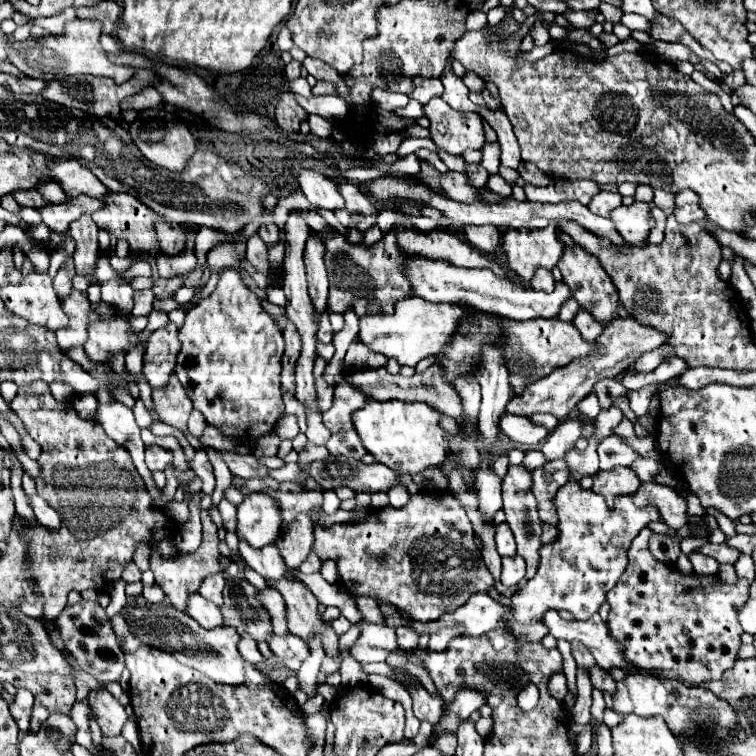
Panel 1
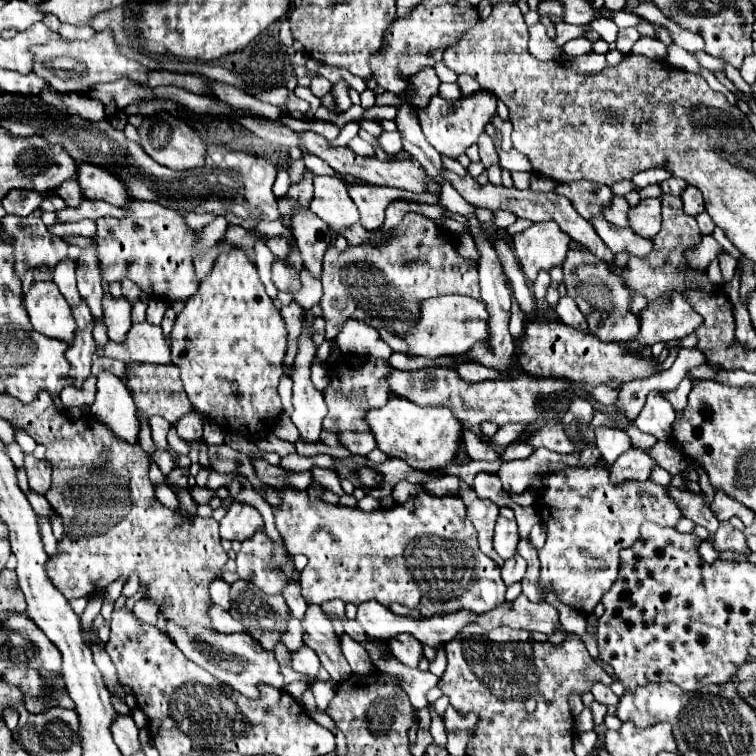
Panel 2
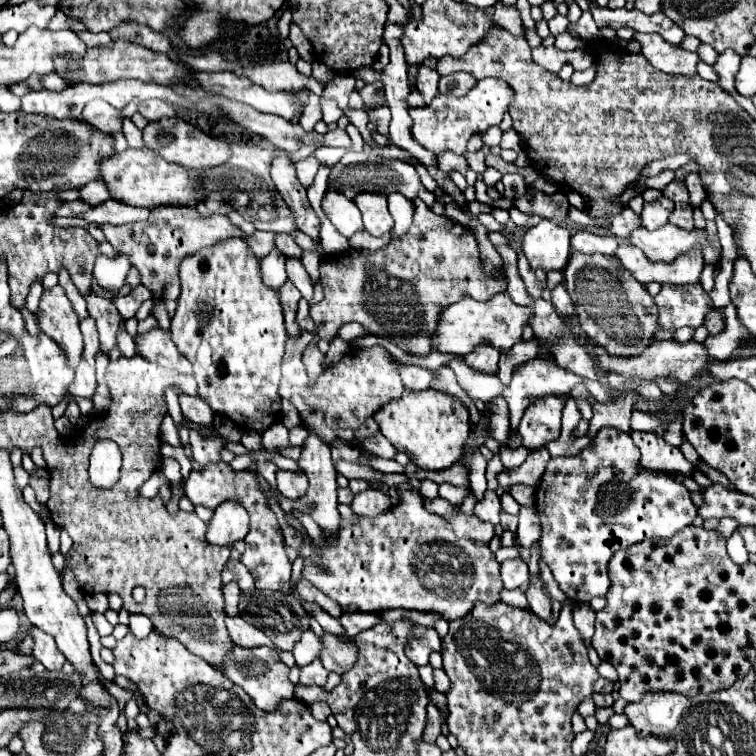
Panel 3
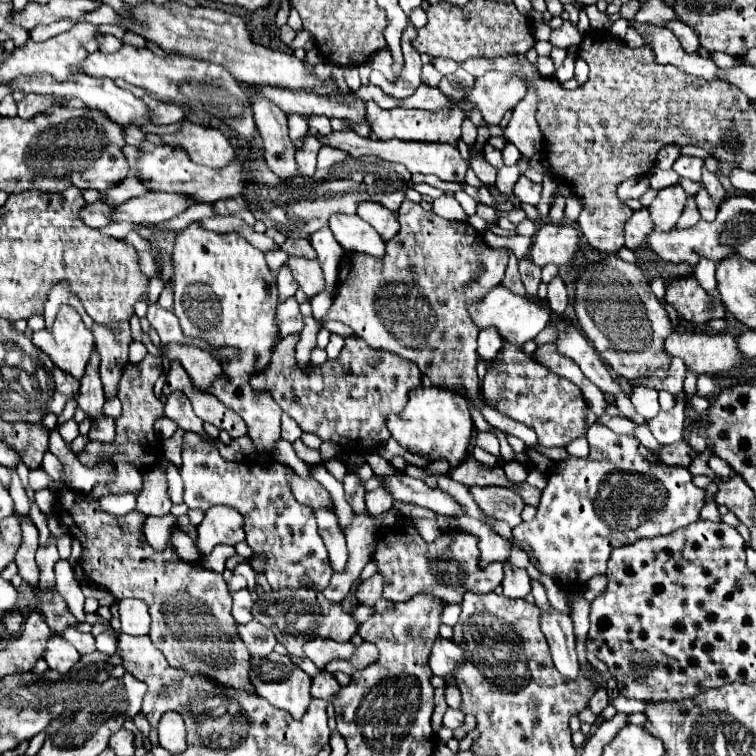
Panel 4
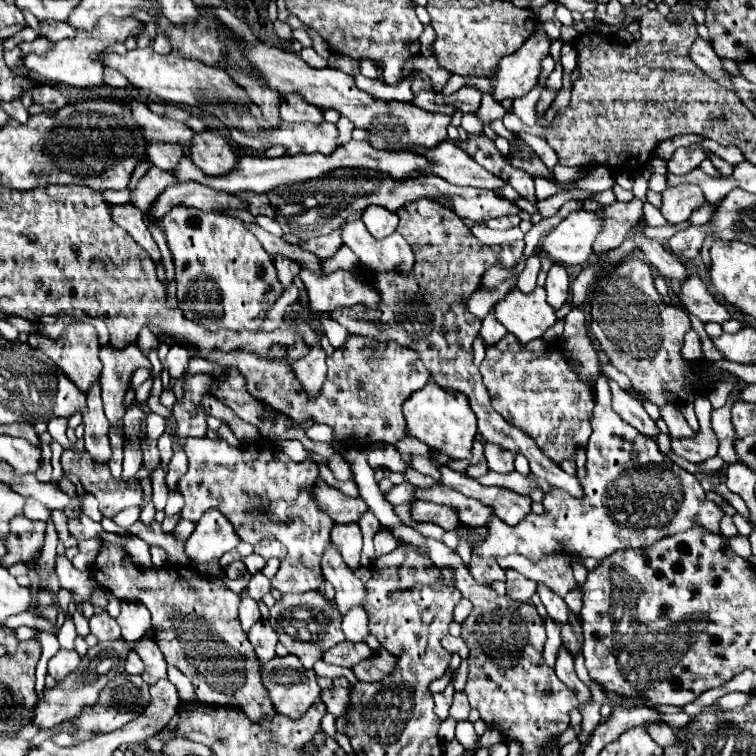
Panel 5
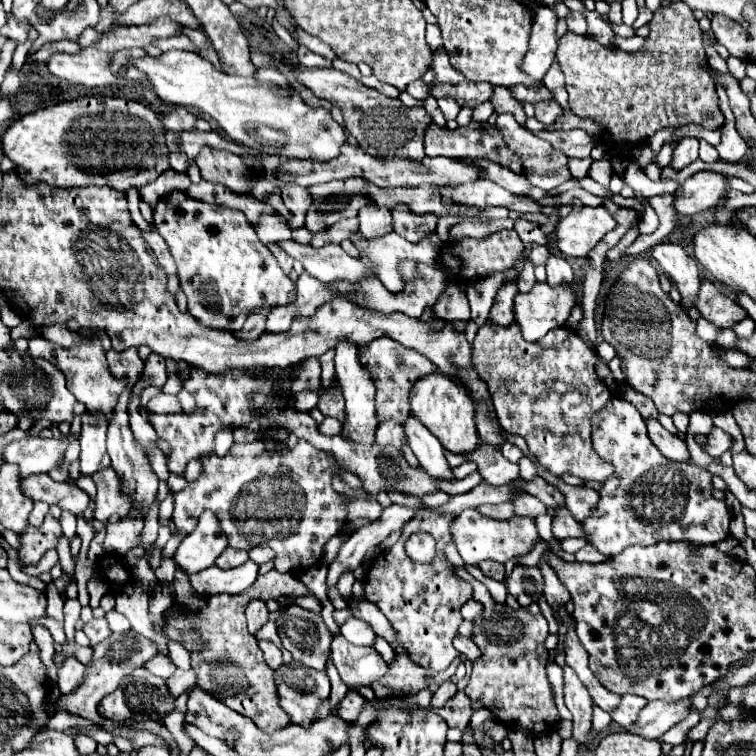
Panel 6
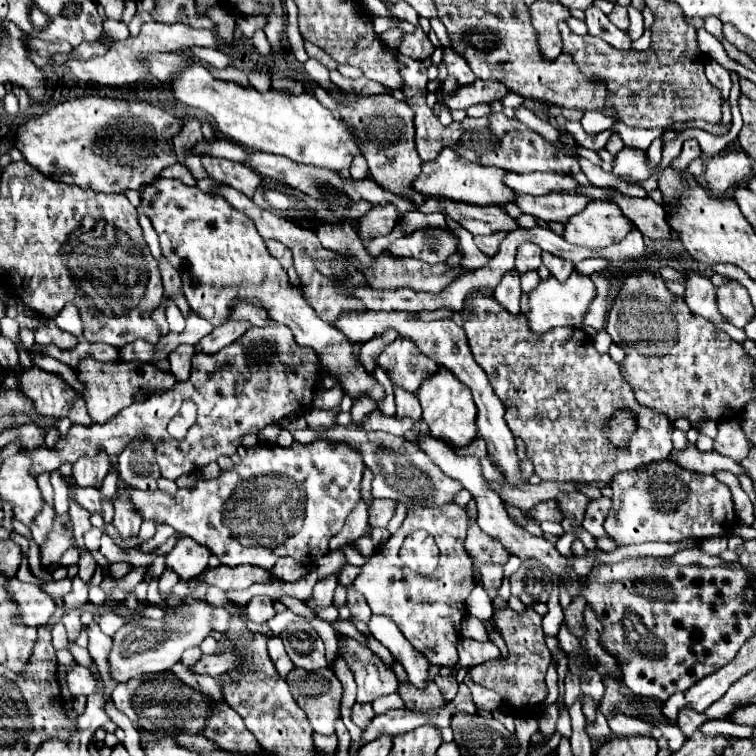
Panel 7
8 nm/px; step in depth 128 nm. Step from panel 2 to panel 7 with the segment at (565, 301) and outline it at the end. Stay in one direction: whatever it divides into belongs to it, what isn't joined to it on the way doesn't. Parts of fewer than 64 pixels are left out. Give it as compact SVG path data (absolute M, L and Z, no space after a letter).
M542 252L542 262L552 272L552 276L556 276L558 280L566 280L574 270L572 262L568 262L564 258L558 258L558 256L550 254L550 252Z

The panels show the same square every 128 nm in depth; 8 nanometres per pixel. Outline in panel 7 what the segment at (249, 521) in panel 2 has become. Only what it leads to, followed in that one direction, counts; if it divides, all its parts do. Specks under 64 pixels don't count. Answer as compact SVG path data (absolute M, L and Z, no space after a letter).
M180 538L172 552L168 552L164 558L166 566L174 570L180 576L180 580L188 580L206 570L210 554L212 552L206 546L196 544L192 538Z

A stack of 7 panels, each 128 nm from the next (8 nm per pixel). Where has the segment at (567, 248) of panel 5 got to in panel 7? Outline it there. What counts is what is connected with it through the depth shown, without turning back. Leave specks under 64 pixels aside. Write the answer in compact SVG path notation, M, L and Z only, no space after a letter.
M594 200L580 214L570 216L564 226L564 238L570 244L600 250L618 244L632 228L634 224L622 214L618 204Z

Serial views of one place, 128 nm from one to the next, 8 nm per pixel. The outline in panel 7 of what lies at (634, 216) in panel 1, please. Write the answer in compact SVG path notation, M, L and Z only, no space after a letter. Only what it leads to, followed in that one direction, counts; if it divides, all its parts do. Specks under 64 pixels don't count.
M728 148L722 154L708 160L704 182L718 196L726 192L732 184L752 176L754 160L742 148Z

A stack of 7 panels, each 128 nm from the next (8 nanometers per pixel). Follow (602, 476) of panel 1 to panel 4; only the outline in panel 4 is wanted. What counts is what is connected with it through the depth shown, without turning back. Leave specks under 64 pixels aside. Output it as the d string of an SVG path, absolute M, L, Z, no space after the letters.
M674 442L662 448L658 460L662 460L664 464L676 464L676 466L688 466L692 462L692 458L696 458L698 452L688 444L688 442Z

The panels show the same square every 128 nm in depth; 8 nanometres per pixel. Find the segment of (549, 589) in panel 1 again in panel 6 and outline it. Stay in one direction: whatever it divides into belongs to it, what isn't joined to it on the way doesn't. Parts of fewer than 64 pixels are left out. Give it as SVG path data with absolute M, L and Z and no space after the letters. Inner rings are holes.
M610 400L592 416L592 442L596 452L614 464L616 472L602 484L600 504L582 524L588 540L606 556L628 546L658 542L716 544L728 536L730 510L724 498L712 496L712 474L694 464L672 462L658 452L646 432L640 412L626 400ZM466 508L458 516L458 520L452 528L452 534L456 536L456 548L462 556L462 560L466 564L474 564L474 566L482 560L508 562L514 556L524 556L532 550L532 544L538 538L538 532L536 532L532 518L514 516L506 522L498 522L498 520L492 520L492 518L484 518L476 508Z

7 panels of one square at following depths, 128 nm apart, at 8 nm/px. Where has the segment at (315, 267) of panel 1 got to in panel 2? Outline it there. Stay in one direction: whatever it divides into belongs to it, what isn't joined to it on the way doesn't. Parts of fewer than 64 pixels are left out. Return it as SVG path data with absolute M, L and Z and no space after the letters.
M296 206L292 210L292 234L302 254L304 266L314 276L320 276L322 256L332 244L332 232L328 230L328 224L324 224L324 220L312 214L310 208Z

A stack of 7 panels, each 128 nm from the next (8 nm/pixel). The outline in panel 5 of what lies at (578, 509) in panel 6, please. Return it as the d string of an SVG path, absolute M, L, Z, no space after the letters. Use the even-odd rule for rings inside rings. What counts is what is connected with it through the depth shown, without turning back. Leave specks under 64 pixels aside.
M426 198L414 200L398 208L396 214L400 218L400 224L396 230L408 240L416 256L416 264L412 272L408 272L408 276L368 274L366 280L372 280L372 284L380 288L380 294L384 296L384 304L376 312L358 312L358 310L336 312L334 320L346 326L350 334L368 336L372 340L396 340L400 346L420 352L420 358L436 384L440 384L444 390L462 392L470 400L470 406L478 418L478 432L484 436L486 442L492 442L510 452L524 454L530 462L530 470L534 476L568 492L574 498L582 498L584 492L576 476L566 474L560 466L548 460L548 456L544 456L540 448L536 448L530 436L526 436L518 428L508 426L508 422L498 416L498 412L492 408L482 376L478 368L472 364L472 340L480 332L480 320L470 312L466 312L460 306L460 300L464 296L470 296L480 286L482 274L490 266L494 264L500 264L506 268L514 266L522 258L524 240L486 246L478 242L472 236L470 228L458 216L452 216L448 208ZM356 316L364 316L366 320L384 320L388 324L388 330L376 332L376 328L368 324L360 324Z

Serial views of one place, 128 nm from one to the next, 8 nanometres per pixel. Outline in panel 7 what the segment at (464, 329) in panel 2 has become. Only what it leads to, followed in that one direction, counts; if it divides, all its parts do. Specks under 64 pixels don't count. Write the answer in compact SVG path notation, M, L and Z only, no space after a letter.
M572 272L566 282L560 282L558 278L550 276L548 280L542 280L538 284L538 288L528 296L526 316L530 320L530 328L534 332L546 332L546 330L552 330L556 326L580 328L594 298L596 298L596 286L588 276Z

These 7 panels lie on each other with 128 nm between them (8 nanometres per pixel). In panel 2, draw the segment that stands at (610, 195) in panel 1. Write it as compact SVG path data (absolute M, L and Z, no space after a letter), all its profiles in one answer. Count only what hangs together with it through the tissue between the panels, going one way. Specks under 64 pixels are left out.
M614 196L610 208L604 210L604 218L606 218L610 224L614 224L614 226L628 228L628 226L630 226L630 224L628 224L628 212L630 212L628 202L626 202L624 198L620 198L620 196Z

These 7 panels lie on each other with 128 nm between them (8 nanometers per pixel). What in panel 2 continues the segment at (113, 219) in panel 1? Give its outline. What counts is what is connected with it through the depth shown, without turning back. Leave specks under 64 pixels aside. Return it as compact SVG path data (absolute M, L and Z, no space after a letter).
M136 200L136 204L128 206L128 216L124 220L100 218L96 226L100 276L108 284L130 278L142 292L162 302L184 302L196 292L192 252L198 234L186 226L178 210L150 200Z

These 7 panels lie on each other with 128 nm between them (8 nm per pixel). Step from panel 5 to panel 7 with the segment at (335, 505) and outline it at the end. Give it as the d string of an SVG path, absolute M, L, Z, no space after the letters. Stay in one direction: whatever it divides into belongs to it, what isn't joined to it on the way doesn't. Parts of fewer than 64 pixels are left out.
M374 500L370 508L370 524L372 526L386 526L388 520L396 514L396 500Z

